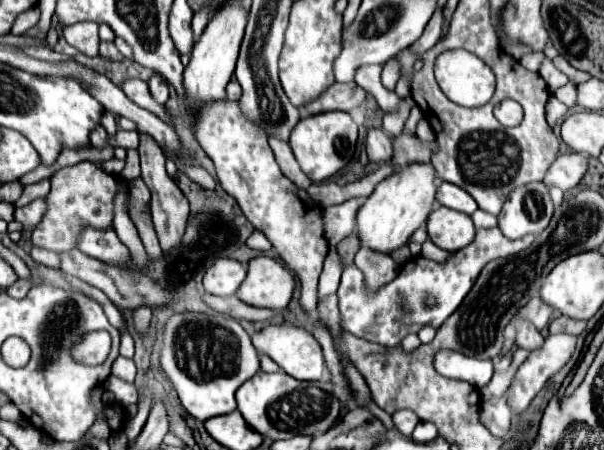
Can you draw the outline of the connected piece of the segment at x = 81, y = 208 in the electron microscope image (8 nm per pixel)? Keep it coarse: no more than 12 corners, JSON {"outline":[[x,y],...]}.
{"outline":[[89,161],[51,177],[31,245],[69,251],[113,223],[117,177]]}

